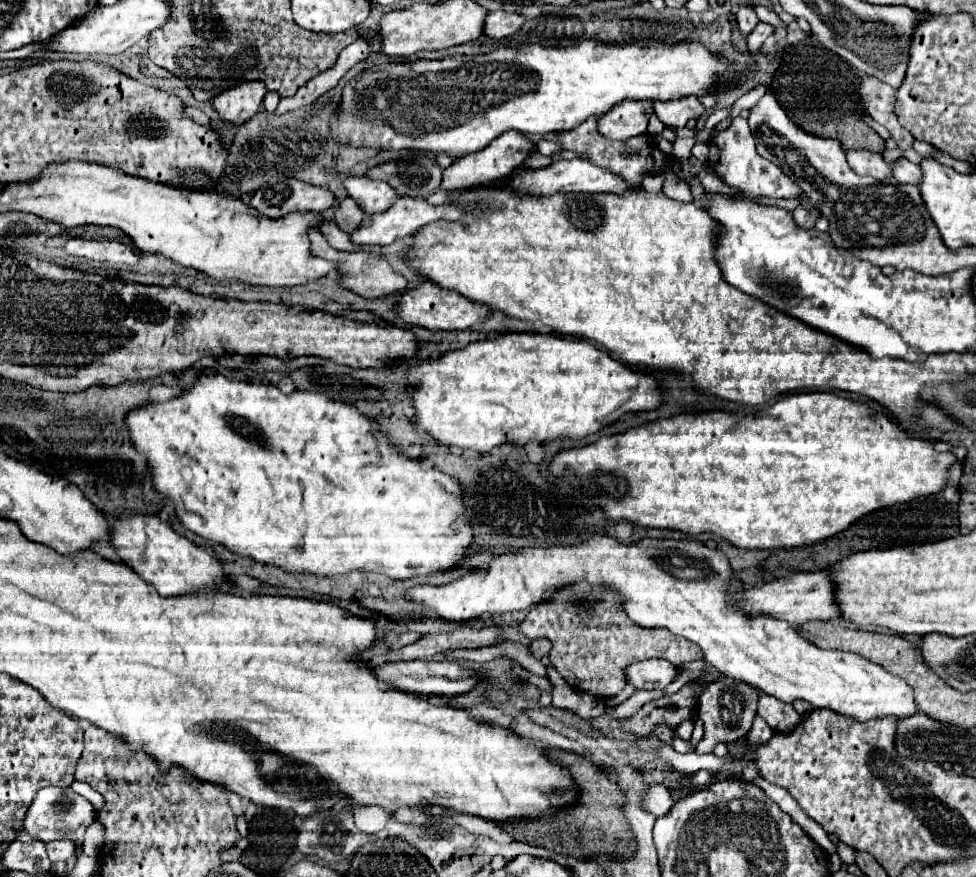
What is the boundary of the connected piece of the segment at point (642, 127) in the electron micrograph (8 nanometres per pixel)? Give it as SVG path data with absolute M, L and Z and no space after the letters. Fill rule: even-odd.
M620 102L598 120L598 132L610 140L628 140L632 136L640 136L646 132L650 114L650 102Z

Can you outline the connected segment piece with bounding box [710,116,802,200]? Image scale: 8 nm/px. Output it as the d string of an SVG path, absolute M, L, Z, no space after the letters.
M734 118L726 130L722 130L712 142L710 142L710 164L712 170L730 186L736 186L742 190L742 196L746 198L802 198L800 186L788 178L776 164L770 164L766 158L762 158L756 152L754 138L750 134L746 118Z

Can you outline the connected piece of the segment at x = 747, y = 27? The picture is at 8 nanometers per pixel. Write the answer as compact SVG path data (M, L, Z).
M744 4L738 12L736 12L736 20L738 20L738 26L740 26L740 32L742 36L748 36L750 30L754 30L754 26L760 22L756 12L754 12L754 6L752 4Z

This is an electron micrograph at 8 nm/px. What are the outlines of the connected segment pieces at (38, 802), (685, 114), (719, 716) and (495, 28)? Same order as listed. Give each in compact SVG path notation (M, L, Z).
M42 788L28 814L24 820L24 830L30 836L40 838L42 842L50 842L56 838L72 838L72 840L82 840L86 828L96 820L96 812L94 806L82 798L80 794L76 794L72 788Z
M686 96L670 102L654 102L654 112L664 122L664 126L677 129L686 126L688 120L698 120L704 116L706 108L696 96Z
M722 676L720 680L712 682L706 692L700 698L700 720L704 722L704 738L698 742L696 752L708 754L714 750L718 742L736 742L746 738L746 734L752 728L754 716L756 716L756 704L760 698L760 690L754 690L754 686L746 686L746 682L738 682L734 678Z
M504 10L488 12L486 14L486 26L484 26L482 34L488 38L500 40L500 38L514 34L524 24L524 20L526 20L524 16L514 14L514 12L504 12Z

